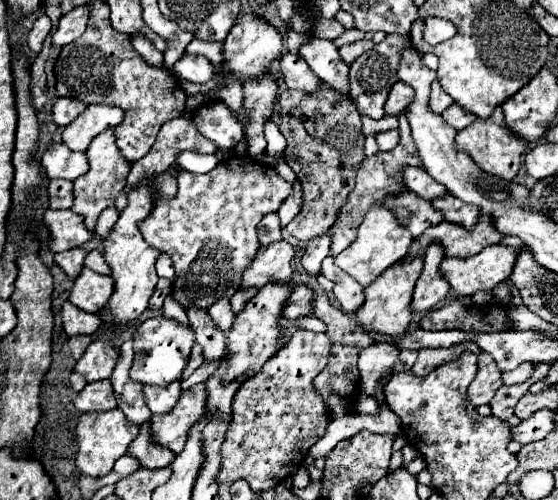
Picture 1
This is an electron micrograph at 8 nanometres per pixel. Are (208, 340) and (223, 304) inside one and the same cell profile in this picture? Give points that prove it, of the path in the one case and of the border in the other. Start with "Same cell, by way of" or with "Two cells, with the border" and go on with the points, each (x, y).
Two cells, with the border (208, 310), (208, 313), (210, 314), (210, 317), (212, 318), (214, 325), (216, 325), (216, 327), (220, 329), (220, 331), (223, 331), (227, 334)

